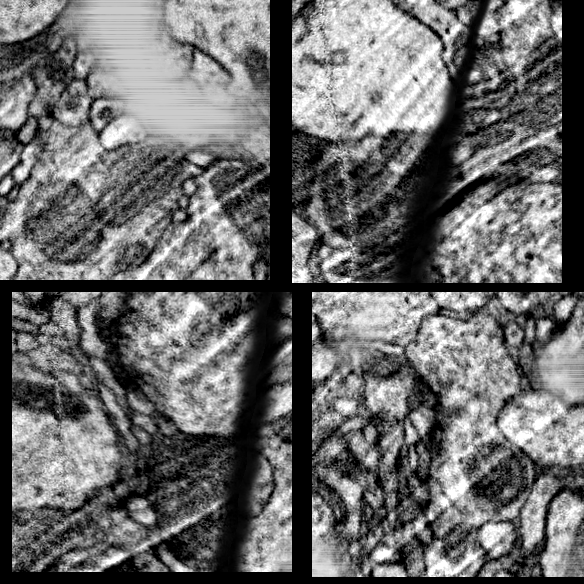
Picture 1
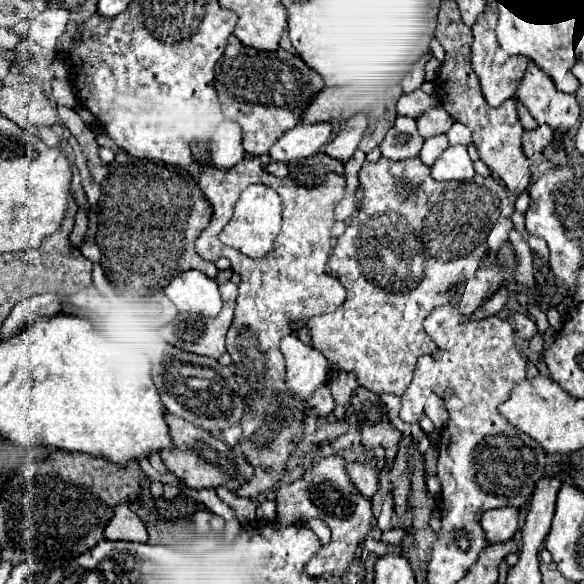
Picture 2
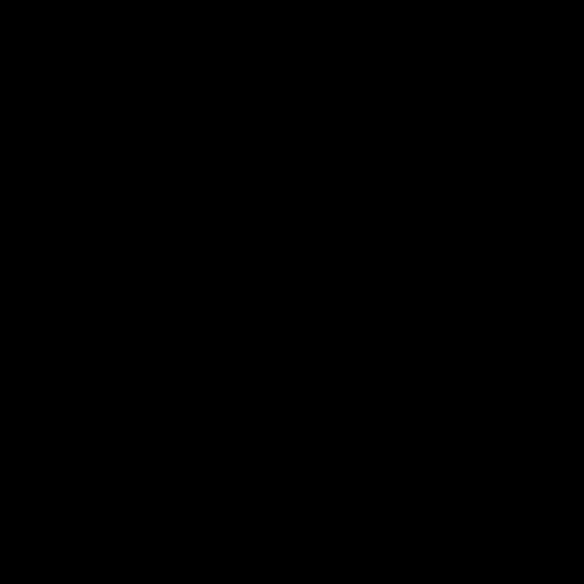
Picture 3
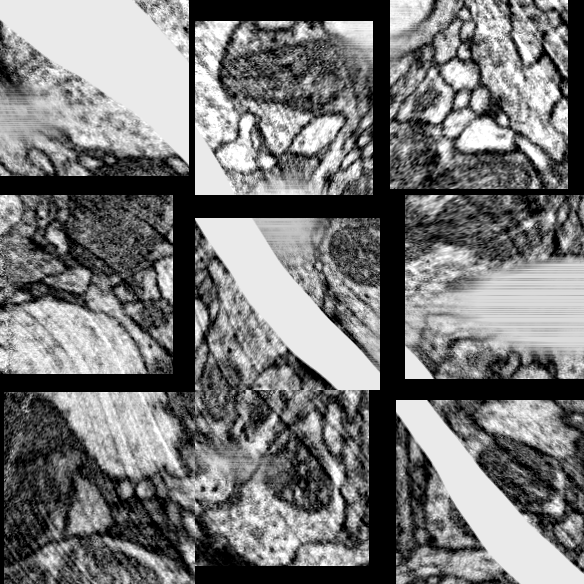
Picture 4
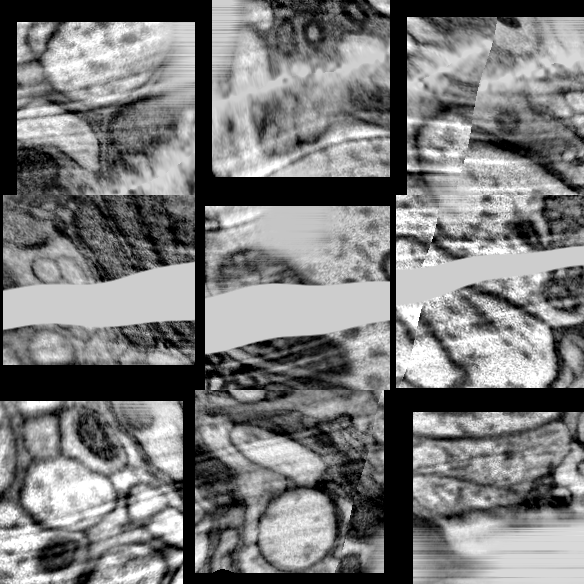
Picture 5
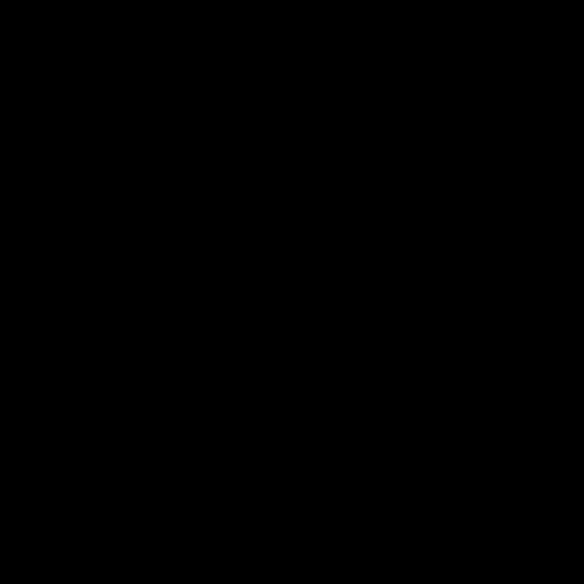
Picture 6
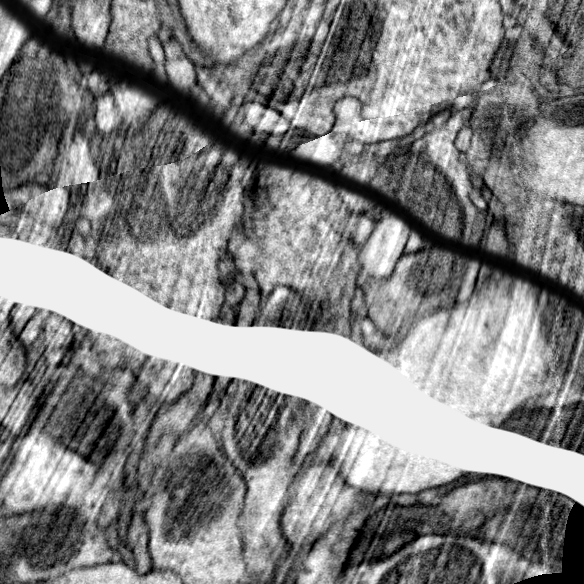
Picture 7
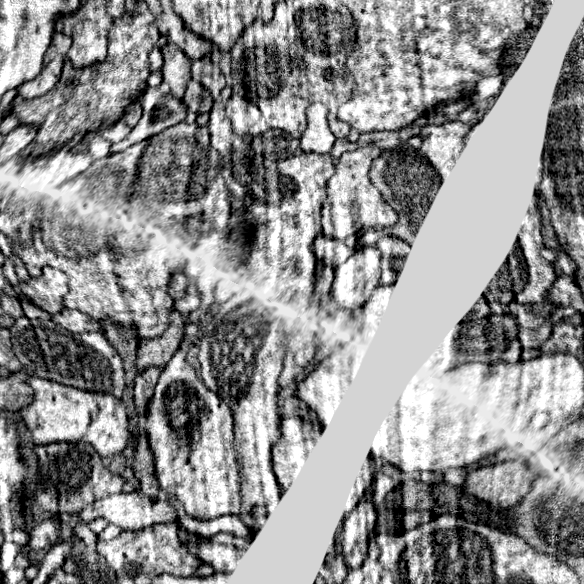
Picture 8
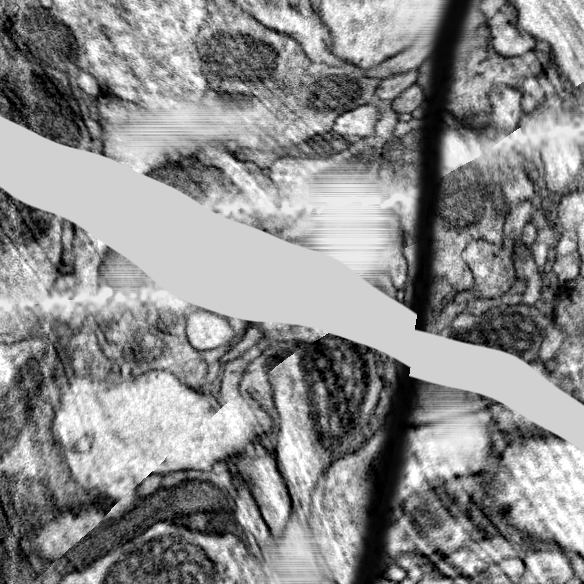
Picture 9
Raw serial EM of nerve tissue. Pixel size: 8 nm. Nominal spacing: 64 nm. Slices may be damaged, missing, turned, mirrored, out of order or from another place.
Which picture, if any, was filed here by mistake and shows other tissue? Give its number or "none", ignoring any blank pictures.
5

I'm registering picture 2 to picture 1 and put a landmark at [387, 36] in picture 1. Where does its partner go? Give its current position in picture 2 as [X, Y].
[87, 358]

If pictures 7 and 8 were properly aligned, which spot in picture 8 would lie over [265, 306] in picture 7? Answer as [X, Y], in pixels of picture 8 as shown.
[218, 312]

